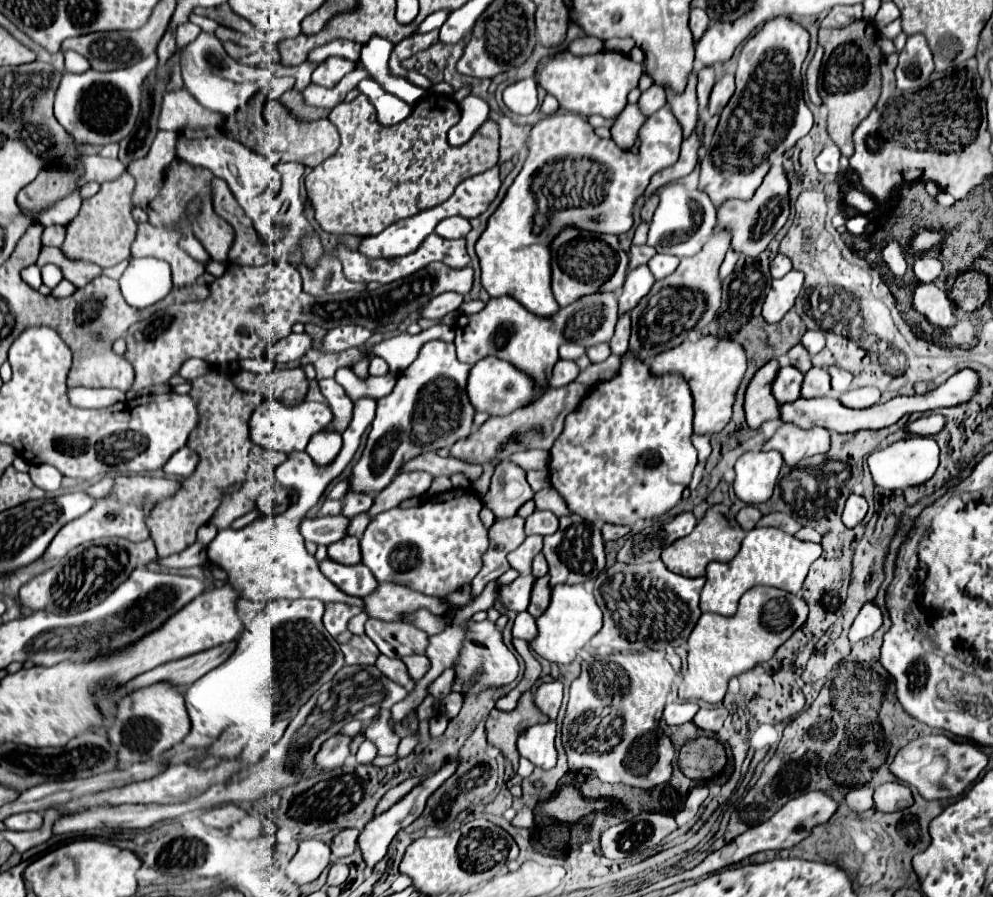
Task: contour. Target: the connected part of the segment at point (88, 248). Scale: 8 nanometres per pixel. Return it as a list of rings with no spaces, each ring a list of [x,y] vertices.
[[[126,171],[114,181],[102,183],[102,199],[98,195],[84,199],[80,213],[66,225],[66,239],[62,243],[64,255],[102,255],[102,269],[130,259],[130,245],[136,237],[138,223],[132,217],[134,177]]]

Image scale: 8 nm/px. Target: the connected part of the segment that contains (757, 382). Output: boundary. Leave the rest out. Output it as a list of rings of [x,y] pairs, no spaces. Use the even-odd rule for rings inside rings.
[[[772,359],[768,361],[750,381],[748,389],[746,389],[746,403],[744,403],[744,411],[746,411],[746,421],[750,429],[758,429],[764,421],[772,421],[772,419],[780,419],[780,405],[774,401],[774,393],[770,389],[770,385],[774,383],[774,377],[778,373],[778,361]]]

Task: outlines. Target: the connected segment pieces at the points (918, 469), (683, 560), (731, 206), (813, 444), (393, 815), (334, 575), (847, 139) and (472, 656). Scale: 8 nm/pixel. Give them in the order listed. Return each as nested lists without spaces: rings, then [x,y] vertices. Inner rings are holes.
[[[908,437],[908,439],[900,439],[894,445],[874,451],[868,457],[868,467],[872,473],[872,479],[878,487],[882,489],[906,489],[906,487],[914,487],[914,485],[922,485],[928,479],[934,477],[936,469],[938,469],[938,445],[934,443],[932,437]]]
[[[712,505],[706,515],[698,521],[698,525],[694,527],[694,531],[678,541],[674,541],[674,545],[666,547],[662,551],[662,561],[668,565],[670,571],[684,575],[684,577],[702,577],[706,573],[706,565],[712,561],[720,561],[720,563],[728,563],[740,549],[740,543],[744,539],[746,531],[740,529],[740,525],[736,521],[732,521],[728,517],[728,505]]]
[[[772,165],[772,169],[768,171],[768,175],[764,177],[762,185],[758,187],[758,191],[754,193],[754,197],[750,201],[730,199],[720,205],[718,225],[724,229],[730,229],[730,233],[732,233],[730,247],[736,253],[744,253],[744,255],[754,257],[768,247],[768,243],[784,227],[788,215],[790,215],[790,181],[788,181],[786,169],[782,165]]]
[[[782,423],[774,437],[770,441],[764,443],[764,451],[768,449],[776,449],[782,453],[784,463],[794,467],[798,461],[818,455],[818,453],[826,453],[830,447],[830,433],[822,427],[814,427],[810,431],[806,429],[798,429],[798,425],[788,425]]]
[[[452,759],[452,761],[448,761],[440,771],[436,771],[434,775],[430,775],[430,777],[426,777],[418,787],[414,787],[402,801],[398,801],[396,805],[392,805],[388,811],[384,811],[384,813],[380,813],[380,815],[376,815],[366,827],[364,827],[364,831],[360,833],[360,837],[358,837],[358,847],[360,847],[360,853],[362,853],[362,859],[364,859],[364,863],[368,865],[368,867],[376,867],[376,863],[386,855],[386,851],[388,851],[388,845],[390,845],[390,841],[394,839],[394,835],[400,831],[400,829],[404,829],[404,827],[408,827],[422,811],[424,811],[424,805],[426,805],[426,799],[454,773],[454,769],[456,769],[456,759]]]
[[[324,559],[320,563],[320,571],[346,595],[350,597],[366,597],[370,595],[376,587],[378,581],[366,569],[366,565],[340,565],[332,559]]]
[[[854,21],[842,29],[820,29],[818,43],[824,47],[818,93],[828,109],[828,135],[840,147],[844,157],[854,155],[852,133],[874,109],[880,95],[880,61],[882,51],[876,45],[878,31],[870,21]]]
[[[468,621],[468,629],[466,629],[466,639],[464,645],[460,649],[460,657],[456,659],[456,675],[458,677],[470,677],[476,669],[482,669],[484,675],[478,677],[478,683],[468,691],[468,695],[474,695],[486,687],[502,687],[510,681],[516,679],[518,675],[518,661],[514,651],[510,651],[504,643],[502,643],[502,635],[496,631],[496,625],[492,621],[482,621],[482,623],[474,623]]]

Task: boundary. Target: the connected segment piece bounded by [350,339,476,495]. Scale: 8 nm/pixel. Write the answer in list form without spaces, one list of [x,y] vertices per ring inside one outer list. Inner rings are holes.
[[[428,341],[416,361],[408,365],[396,381],[396,387],[390,395],[378,399],[378,409],[376,409],[376,419],[372,421],[370,433],[366,447],[362,451],[360,461],[354,465],[352,475],[350,475],[350,491],[354,493],[380,493],[384,487],[390,485],[390,481],[398,475],[400,467],[408,463],[410,459],[426,453],[426,451],[438,451],[442,447],[452,447],[454,441],[466,439],[472,433],[472,423],[474,423],[474,407],[470,405],[470,399],[466,397],[466,381],[470,375],[470,365],[460,363],[456,359],[456,351],[452,343],[446,341]]]

